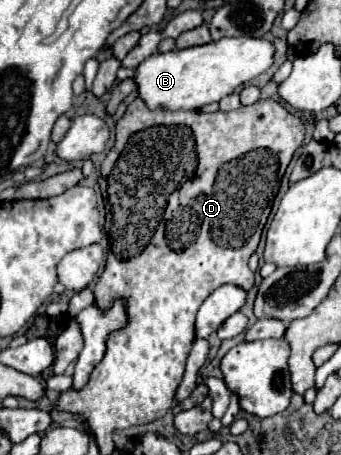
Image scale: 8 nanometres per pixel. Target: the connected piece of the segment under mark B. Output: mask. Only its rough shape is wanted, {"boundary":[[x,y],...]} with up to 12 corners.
{"boundary":[[222,38],[136,68],[148,108],[198,110],[264,74],[274,44]]}

